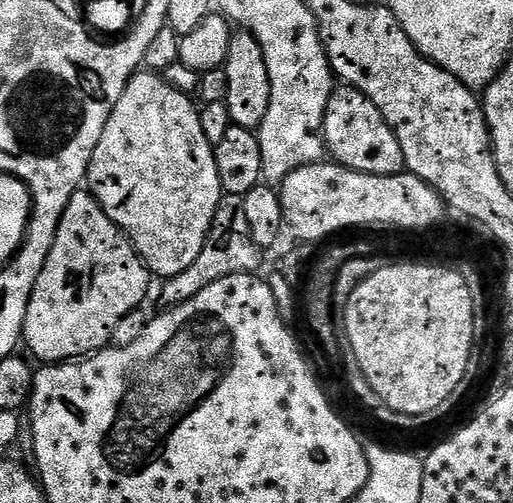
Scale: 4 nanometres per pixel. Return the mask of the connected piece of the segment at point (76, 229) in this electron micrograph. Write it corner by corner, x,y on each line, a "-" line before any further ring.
88,189
74,191
71,201
67,201
51,249
36,276
35,289
27,305
23,343
29,346
35,358
41,359
37,361
45,365
77,361
110,346
115,325
146,302
144,299
149,295
151,280
151,272
132,241
123,234
119,225
115,225
115,221
111,221
111,217
107,217
107,213
103,213
99,201
95,201

